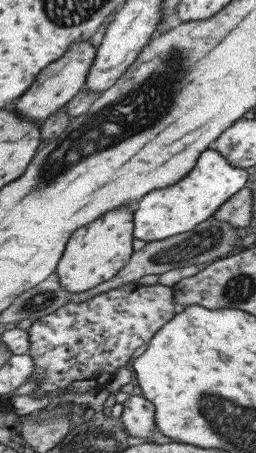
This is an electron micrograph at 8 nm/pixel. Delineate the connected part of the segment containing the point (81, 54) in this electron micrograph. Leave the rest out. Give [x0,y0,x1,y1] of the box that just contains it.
[16,41,95,123]

